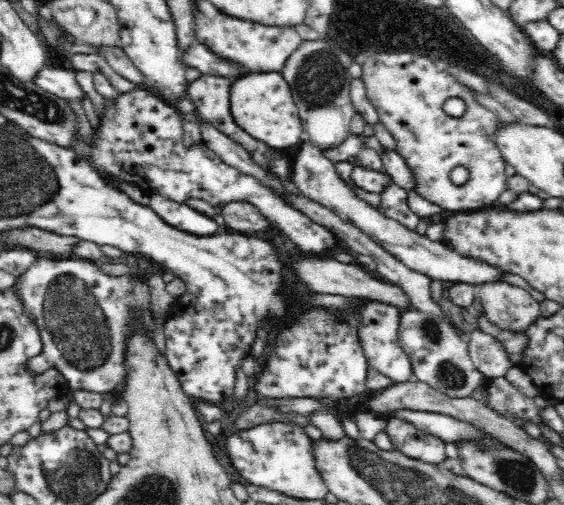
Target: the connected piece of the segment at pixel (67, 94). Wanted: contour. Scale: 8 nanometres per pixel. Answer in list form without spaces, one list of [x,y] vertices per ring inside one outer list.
[[[62,65],[43,67],[40,70],[36,84],[44,87],[51,94],[68,101],[72,100],[72,102],[80,102],[82,104],[84,100],[88,100],[88,92],[76,80],[76,72],[67,67],[62,67]]]

